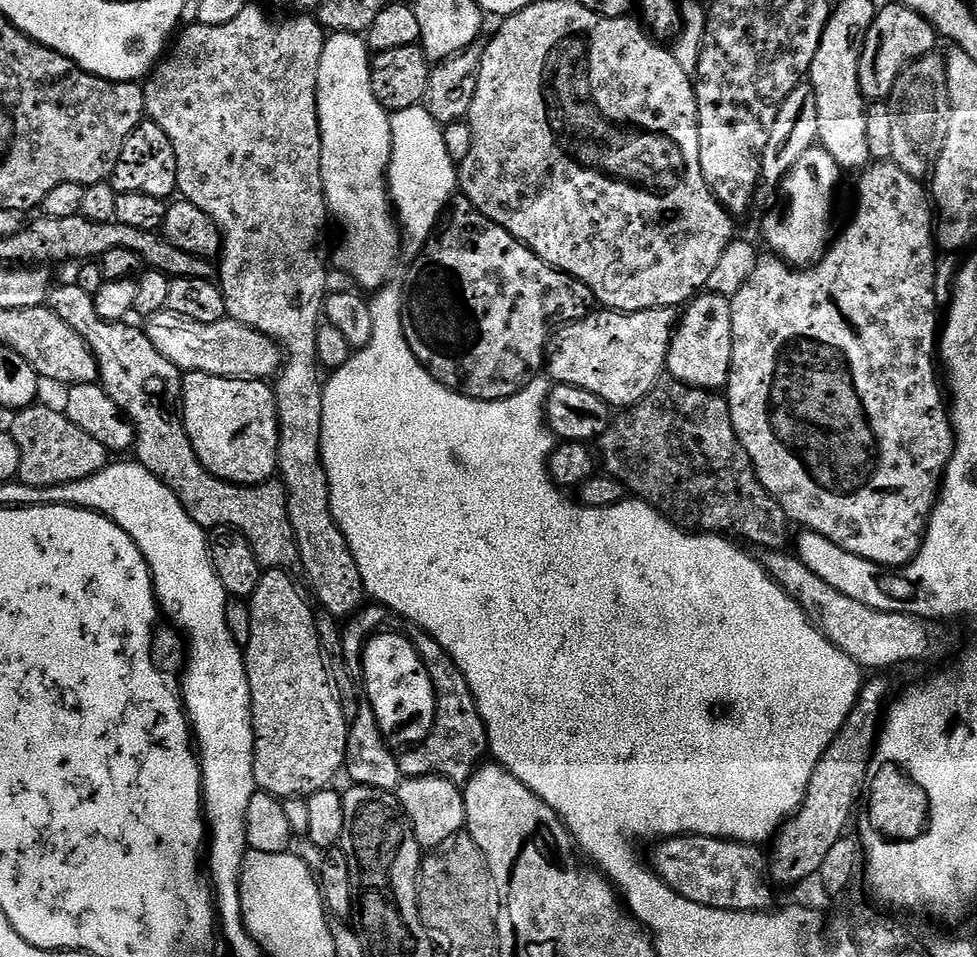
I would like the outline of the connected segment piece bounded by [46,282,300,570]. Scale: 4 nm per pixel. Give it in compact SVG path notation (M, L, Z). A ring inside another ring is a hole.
M75 282L60 284L51 289L46 301L47 307L74 330L90 346L94 358L98 362L100 379L98 381L110 398L121 408L129 420L136 427L136 443L134 445L135 459L150 474L154 474L163 482L168 489L182 502L182 506L205 530L213 528L236 528L250 542L254 550L256 560L260 563L261 569L271 570L274 568L291 569L291 564L295 565L300 559L298 546L294 538L294 530L290 526L290 514L288 513L288 495L283 483L269 482L267 484L254 484L251 486L241 486L238 484L228 484L225 480L220 480L217 476L212 476L198 462L194 454L194 446L190 446L190 438L184 429L184 418L182 415L182 372L158 350L154 350L154 344L150 342L147 331L131 328L128 322L119 320L104 320L98 314L96 301L93 293L82 290L82 286Z

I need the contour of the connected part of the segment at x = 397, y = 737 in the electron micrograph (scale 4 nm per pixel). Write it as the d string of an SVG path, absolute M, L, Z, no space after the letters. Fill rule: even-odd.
M384 630L378 633L375 633L374 635L370 636L370 638L366 641L366 644L364 645L364 649L362 651L362 672L361 672L361 679L362 679L362 686L364 689L364 686L366 690L364 689L364 694L366 697L366 702L371 705L372 709L374 710L375 714L375 721L378 722L378 726L380 728L380 733L383 734L384 740L387 741L389 747L392 748L409 748L414 747L416 744L420 743L429 735L429 733L432 731L432 726L434 724L435 720L435 714L436 714L436 692L433 690L433 682L430 680L429 671L426 670L425 662L421 658L421 656L417 652L417 648L414 647L412 644L412 641L409 640L407 636L405 636L403 633L397 632L388 632L392 630Z

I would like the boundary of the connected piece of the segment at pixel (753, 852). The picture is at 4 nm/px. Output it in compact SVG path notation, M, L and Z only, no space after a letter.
M685 834L670 836L659 841L652 852L650 867L663 884L668 884L682 898L731 912L762 912L773 907L773 885L766 871L766 856L752 844L739 844L736 840L719 840L716 834Z

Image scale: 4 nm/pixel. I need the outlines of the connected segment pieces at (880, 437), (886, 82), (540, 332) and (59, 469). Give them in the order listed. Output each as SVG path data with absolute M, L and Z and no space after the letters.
M891 162L869 163L859 173L859 176L860 185L856 188L856 213L853 214L852 221L845 226L844 233L837 240L835 237L831 241L830 247L815 264L805 267L803 270L797 270L793 265L785 264L779 258L757 259L754 274L750 274L746 286L742 286L742 290L738 290L738 294L731 297L732 361L730 362L730 374L726 385L726 399L730 410L730 418L734 422L734 430L738 434L738 442L742 442L742 446L752 463L752 468L756 472L756 477L762 482L764 489L780 503L782 510L788 515L789 521L793 525L801 524L799 526L801 529L822 534L822 538L834 542L834 546L854 554L858 558L866 558L885 570L900 570L911 564L924 544L924 532L928 529L928 519L932 517L932 507L936 505L936 498L940 494L944 472L948 469L952 452L956 449L956 433L952 430L952 418L949 409L946 407L945 395L943 398L940 394L940 386L936 382L938 364L934 357L938 352L938 320L936 324L936 252L938 253L938 244L934 239L934 204L921 181L913 179L912 176L906 174L900 167Z
M892 2L892 4L886 5L885 8L883 5L877 11L874 22L870 26L870 34L866 34L866 42L860 59L860 89L865 101L887 101L888 95L894 90L894 82L900 77L905 66L913 64L918 58L929 55L935 49L932 47L935 46L936 40L938 41L936 29L932 27L929 20L922 18L922 14L902 6L899 2Z
M462 194L453 195L432 239L413 260L408 277L402 280L406 342L439 384L475 400L505 400L518 395L545 367L552 323L573 324L597 307L594 294L585 284L539 260L523 242L483 216Z
M40 407L19 409L13 415L16 417L13 418L12 425L10 425L14 442L18 444L18 454L21 455L19 483L35 488L53 488L70 482L78 482L82 478L90 478L101 472L110 460L110 453L107 448L102 446L102 442L90 438L90 434L86 434L86 430L78 430L78 426L74 426L74 422L70 422L59 407Z

